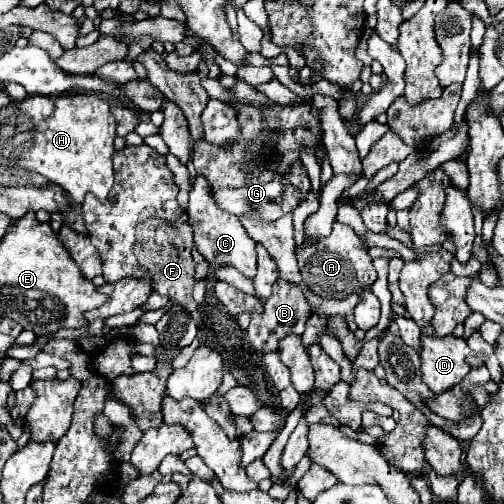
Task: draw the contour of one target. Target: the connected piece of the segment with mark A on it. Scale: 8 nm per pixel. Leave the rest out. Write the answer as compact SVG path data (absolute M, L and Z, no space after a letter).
M334 222L332 234L328 238L320 238L316 242L304 240L304 244L296 250L296 260L304 284L324 298L340 300L350 294L358 294L364 286L372 286L376 280L372 258L368 256L354 230L342 222Z

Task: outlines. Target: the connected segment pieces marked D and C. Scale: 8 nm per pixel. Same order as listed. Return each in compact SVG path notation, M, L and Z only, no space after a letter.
M422 336L420 338L420 360L422 360L422 382L440 394L456 386L468 372L468 356L472 356L470 346L464 338L456 336Z
M196 176L192 188L190 188L190 200L188 200L188 224L194 228L194 244L198 252L212 264L232 264L238 268L244 276L252 278L256 274L256 242L248 236L246 228L240 224L240 220L234 214L228 214L222 210L214 196L208 180L204 176Z

